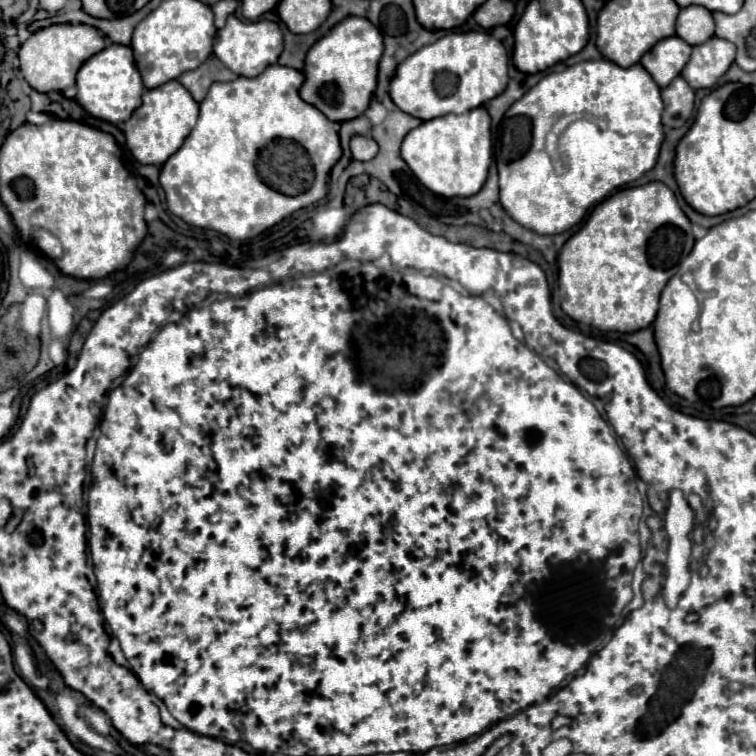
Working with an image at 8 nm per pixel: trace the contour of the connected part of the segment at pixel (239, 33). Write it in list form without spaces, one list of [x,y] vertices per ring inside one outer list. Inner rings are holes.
[[[229,16],[227,24],[221,30],[217,30],[213,52],[237,76],[253,78],[253,76],[259,76],[267,66],[277,62],[279,54],[283,52],[283,34],[275,22],[269,22],[269,20],[243,22],[235,16]]]

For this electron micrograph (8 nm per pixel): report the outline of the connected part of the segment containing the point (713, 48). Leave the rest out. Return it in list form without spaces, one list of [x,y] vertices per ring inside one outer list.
[[[709,38],[705,44],[693,46],[691,60],[687,62],[681,76],[693,90],[713,88],[717,80],[729,70],[735,60],[735,46],[723,38]]]

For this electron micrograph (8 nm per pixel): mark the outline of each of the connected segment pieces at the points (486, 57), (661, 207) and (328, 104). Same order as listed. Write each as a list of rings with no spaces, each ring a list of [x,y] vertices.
[[[451,32],[405,58],[391,80],[391,98],[407,114],[433,120],[449,112],[461,114],[499,96],[509,82],[510,58],[505,46],[487,32]]]
[[[649,182],[637,188],[625,188],[599,202],[587,216],[581,230],[571,236],[559,252],[559,290],[561,308],[576,323],[597,330],[637,332],[653,324],[659,294],[667,280],[677,274],[681,260],[695,244],[691,222],[679,208],[675,194],[661,182]]]
[[[347,16],[327,36],[317,40],[305,58],[305,84],[301,98],[321,110],[333,122],[345,122],[361,116],[377,86],[377,66],[383,54],[381,32],[359,16]]]

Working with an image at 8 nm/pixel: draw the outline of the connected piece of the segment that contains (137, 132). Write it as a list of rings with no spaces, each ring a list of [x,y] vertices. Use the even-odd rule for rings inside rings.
[[[171,80],[165,86],[153,90],[145,90],[143,104],[123,124],[123,134],[127,138],[129,152],[141,164],[163,166],[167,158],[179,150],[187,134],[193,130],[197,114],[199,114],[199,104],[177,80]]]

